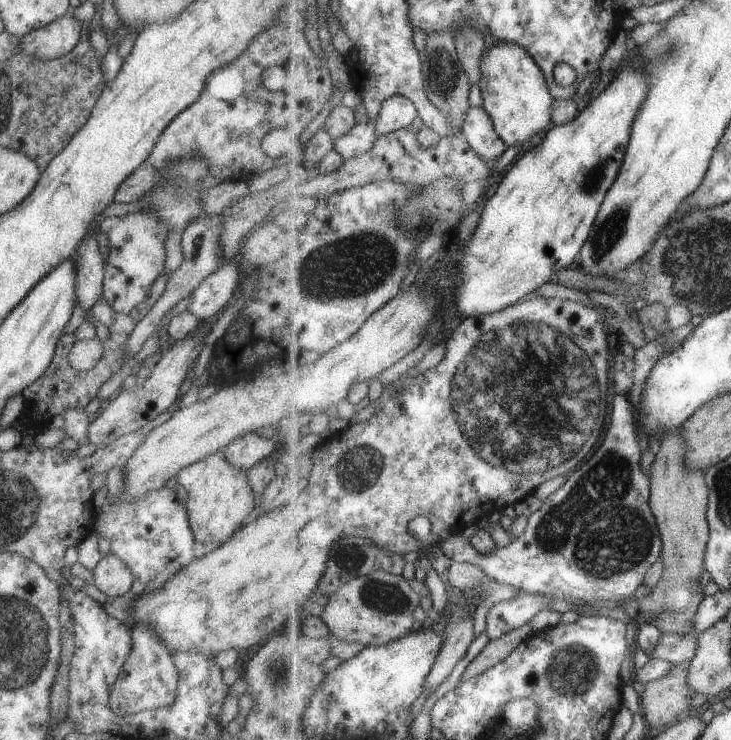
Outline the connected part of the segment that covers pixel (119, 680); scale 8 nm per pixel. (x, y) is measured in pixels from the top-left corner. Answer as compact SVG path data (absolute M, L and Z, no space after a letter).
M148 627L131 630L131 638L132 649L113 681L108 698L109 708L119 717L167 706L175 698L178 683L178 672L170 652Z

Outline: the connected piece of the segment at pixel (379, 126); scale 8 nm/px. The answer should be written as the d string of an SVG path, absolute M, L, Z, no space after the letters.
M397 95L384 102L380 116L376 118L376 131L383 136L401 129L407 129L418 117L415 103L409 98Z

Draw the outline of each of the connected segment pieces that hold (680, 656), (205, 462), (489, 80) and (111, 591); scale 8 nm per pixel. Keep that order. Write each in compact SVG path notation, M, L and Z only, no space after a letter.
M689 633L684 637L676 634L665 634L661 637L656 651L652 652L652 658L665 659L676 664L690 662L696 655L698 638L696 634Z
M223 450L183 467L176 474L176 483L187 493L186 517L195 542L217 546L252 517L257 496L247 482L246 471L227 463Z
M494 41L496 45L492 46L490 49L486 49L484 54L482 70L483 76L481 80L477 83L481 90L481 95L483 98L483 105L488 110L488 113L493 117L497 132L503 137L503 140L508 144L508 146L513 146L513 144L519 144L523 142L525 144L533 134L537 134L539 130L543 130L549 122L552 121L552 104L554 101L550 86L548 85L548 80L546 79L544 70L537 64L537 61L529 54L528 50L525 50L521 45L517 43L512 43L511 41Z
M115 554L102 555L92 570L94 586L109 598L123 596L129 590L134 576L130 568Z

